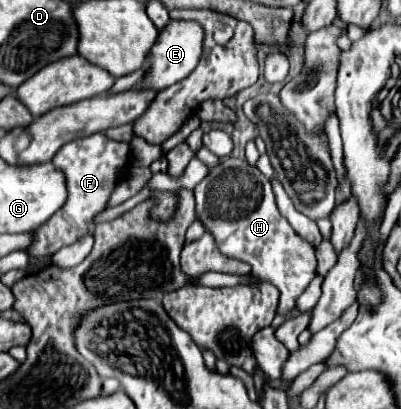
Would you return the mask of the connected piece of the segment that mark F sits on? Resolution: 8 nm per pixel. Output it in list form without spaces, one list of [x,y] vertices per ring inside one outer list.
[[[94,133],[84,139],[74,139],[60,147],[60,151],[54,155],[52,163],[66,173],[66,185],[68,185],[68,199],[64,207],[50,217],[40,229],[34,233],[34,243],[30,245],[32,257],[48,255],[52,257],[60,247],[74,243],[82,235],[90,231],[90,221],[94,215],[106,209],[106,201],[116,187],[122,169],[128,165],[130,147],[124,141],[112,141],[104,133]]]

